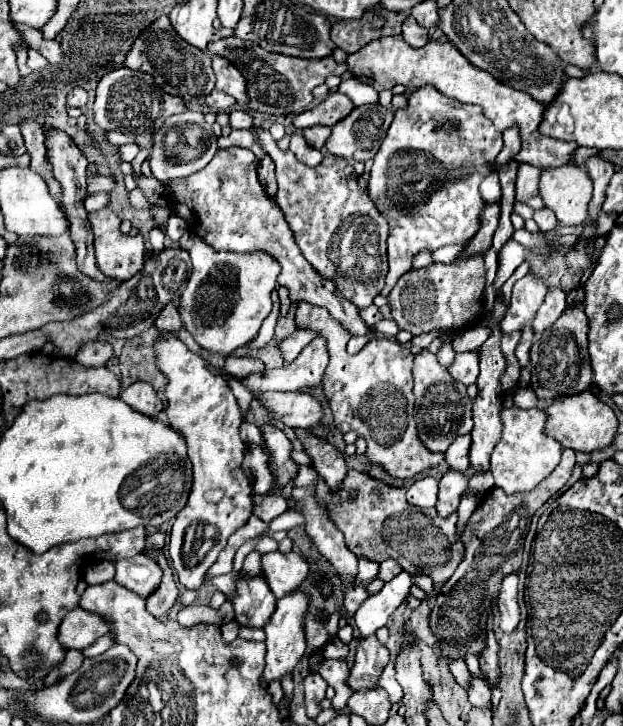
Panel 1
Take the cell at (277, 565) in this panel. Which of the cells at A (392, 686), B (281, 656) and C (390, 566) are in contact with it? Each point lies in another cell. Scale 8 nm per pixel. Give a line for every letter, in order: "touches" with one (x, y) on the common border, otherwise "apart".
A: apart
B: touches (289, 593)
C: apart

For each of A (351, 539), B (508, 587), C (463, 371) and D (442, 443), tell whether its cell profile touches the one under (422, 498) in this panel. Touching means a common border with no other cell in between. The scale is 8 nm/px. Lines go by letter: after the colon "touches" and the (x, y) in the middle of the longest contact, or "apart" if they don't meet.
A: touches (415, 505)
B: apart
C: apart
D: apart

